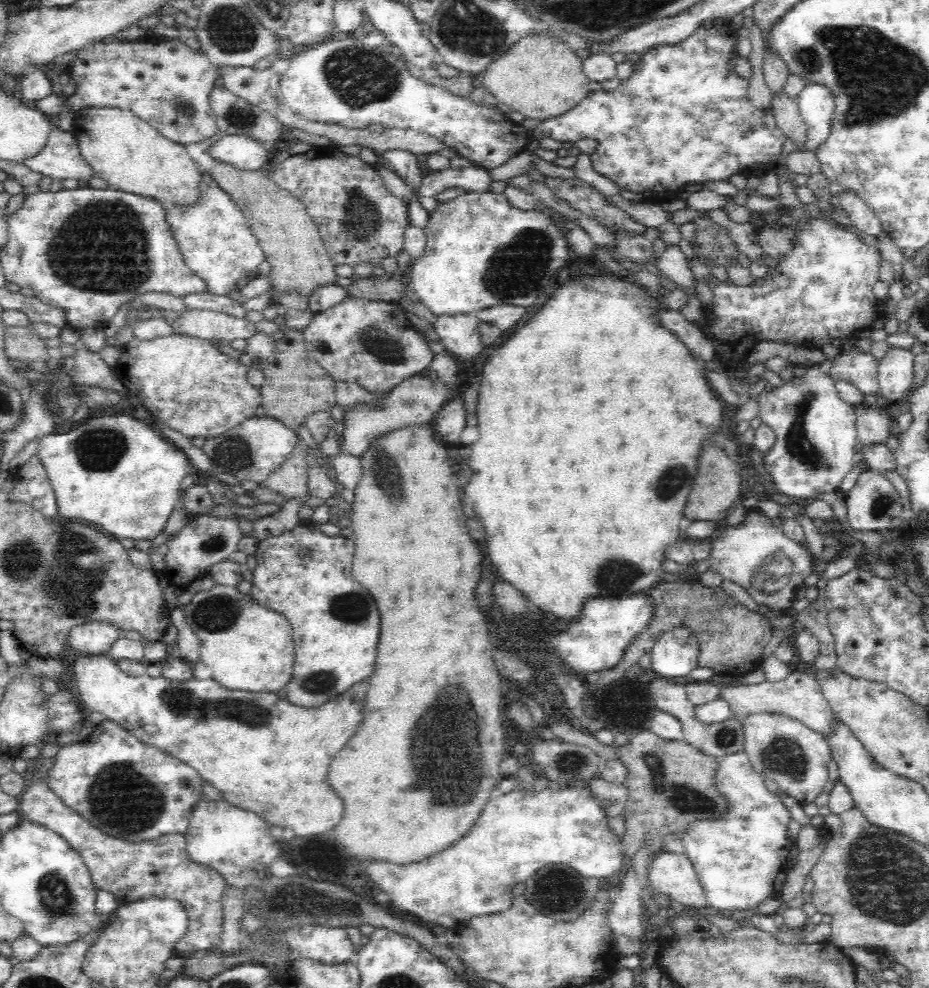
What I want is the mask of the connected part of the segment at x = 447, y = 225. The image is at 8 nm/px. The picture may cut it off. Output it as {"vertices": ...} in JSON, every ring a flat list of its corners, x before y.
{"vertices":[[467,191,454,199,439,203,430,212,424,229,427,243,420,258,412,262,408,286,437,318,456,316,456,313,475,315,479,310,497,304,528,308,536,302,540,288,544,288,560,268,576,259,570,254,567,237,562,234,548,213,538,209,514,208,504,193]]}

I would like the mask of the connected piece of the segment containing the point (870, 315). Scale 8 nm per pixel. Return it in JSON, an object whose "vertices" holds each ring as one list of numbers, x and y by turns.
{"vertices":[[819,216,818,218,810,219,809,221,797,220,797,224,792,227,795,232,793,240,793,247,790,252,787,252,781,259,777,259,778,263,775,268,768,271,767,275,763,279,756,279,752,284,747,286,738,286,730,282,724,283,718,281,716,277,710,277,707,282,708,288,712,290,713,299,711,305,711,313,708,312,708,308,703,308,705,318,702,332,714,345,716,349,716,359,719,359,722,364,734,367,739,363,746,360,750,350,760,342,776,342,789,343,790,345,808,344,808,346,816,346,821,348,824,344,832,343,836,338,855,338,858,332,871,328,872,324,879,319,878,312,883,310,883,303,876,298,873,293,874,285,880,281,879,268,880,268,880,251,878,251,875,243,871,240,865,239,865,237,858,235,856,232,850,232,838,222,833,222,830,218]]}

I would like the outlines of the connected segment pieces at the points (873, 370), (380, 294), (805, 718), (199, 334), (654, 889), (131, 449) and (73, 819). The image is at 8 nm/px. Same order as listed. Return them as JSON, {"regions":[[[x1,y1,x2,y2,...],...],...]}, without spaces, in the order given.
{"regions":[[[856,344,851,350,839,352,839,356,832,361,832,364,828,365,828,373,834,382,838,380,846,380,851,384,854,384,858,391,864,396,878,395,879,393,879,381,877,380,877,365,879,364,871,353,862,353,856,349]],[[376,277,360,279,347,286,347,293,364,300,398,302,405,294,400,278,378,279]],[[794,671,788,674,784,680,778,680,778,682,768,682,765,680,754,685,734,684,722,688,718,698,728,702,733,716,740,715,742,718,745,718,750,713,780,713,803,722,808,728,819,732,824,737,832,734,834,722,837,720,832,707,830,707,822,694,820,684,814,678,814,674,810,673]],[[186,309,182,316,169,324,176,333,203,340,232,343,232,340,252,338,256,332,255,324,245,318,235,318,226,313,207,309]],[[664,850,660,856,652,856,649,875,649,894,669,896,670,900,676,900,684,906,708,907,701,881,697,878,692,862,684,853]],[[123,413,119,415,101,416,91,418,84,424,80,422,78,428,74,430,64,430,64,432,58,432,56,430,49,435,46,435,42,440,39,440,39,460,42,462,45,471,47,472,48,480,52,485,56,504,58,505,58,519,66,522,66,520,86,522,86,524,94,524,98,528,102,528,104,534,112,536,118,540,122,538,130,538,130,540,154,540,161,532,163,532,166,526,166,521,172,510,174,510,176,502,180,499,182,490,180,489,180,483,184,480,188,474,196,474,191,462,187,458,186,454,172,442,170,442,157,428,150,428,146,426,141,416,137,414]],[[38,758,29,764,27,786,20,796,20,817,62,836,70,847,80,853,96,889,112,892,119,905,148,897,176,899,188,915,187,930,175,945,176,952,192,956,216,948,220,944,223,930,222,899,228,886,224,877,212,868,197,864,189,858,185,836,182,834,173,833,155,840,134,843,94,829,89,820,66,807,50,790,46,784,47,774,44,776,37,769,41,762]]]}

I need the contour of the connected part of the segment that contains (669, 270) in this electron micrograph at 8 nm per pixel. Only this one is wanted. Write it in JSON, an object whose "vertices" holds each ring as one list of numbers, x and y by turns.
{"vertices":[[683,244,666,246,657,259,657,268,661,277,667,277,670,282,695,293,693,272,688,267,689,252]]}

